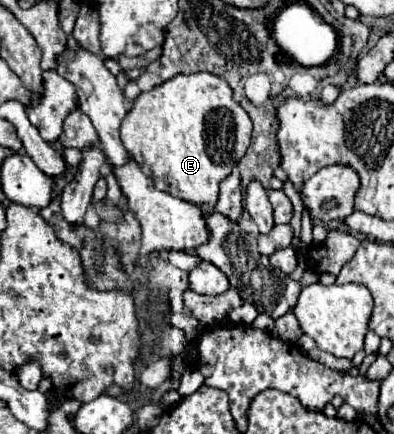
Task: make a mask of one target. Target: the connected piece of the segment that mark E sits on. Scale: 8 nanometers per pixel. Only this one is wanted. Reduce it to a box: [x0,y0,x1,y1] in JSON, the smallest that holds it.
[120,73,252,207]

